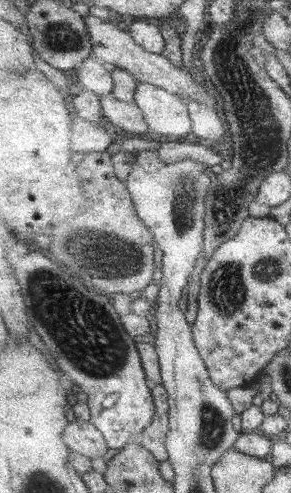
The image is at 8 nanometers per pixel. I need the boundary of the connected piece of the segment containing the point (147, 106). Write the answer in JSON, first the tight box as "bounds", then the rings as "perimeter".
{"bounds":[136,82,193,137],"perimeter":[[[141,82],[137,87],[136,102],[143,110],[150,132],[185,137],[193,131],[187,102],[177,94]]]}

